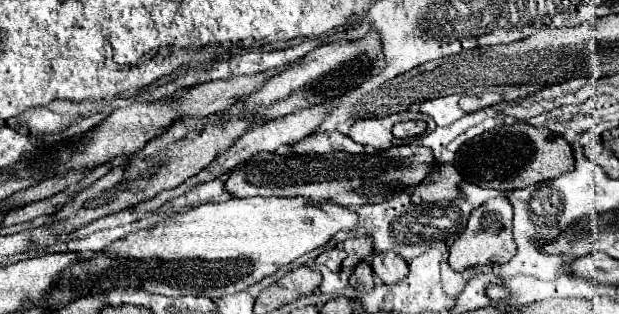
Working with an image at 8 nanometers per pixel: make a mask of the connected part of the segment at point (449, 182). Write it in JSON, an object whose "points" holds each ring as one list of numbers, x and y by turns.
{"points":[[440,164,426,182,420,182,414,192,412,192,412,202,422,204,422,202,450,202,460,196,458,184,462,176,452,164]]}

